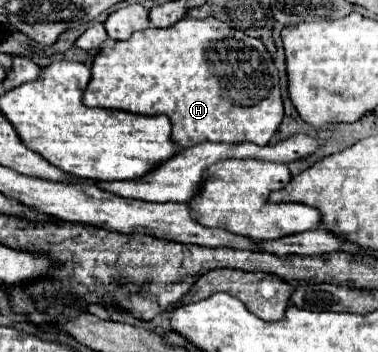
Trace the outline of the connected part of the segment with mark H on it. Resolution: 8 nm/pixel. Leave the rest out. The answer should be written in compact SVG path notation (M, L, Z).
M183 17L181 21L177 21L175 25L167 27L167 29L143 29L143 31L135 31L131 35L131 39L127 41L117 41L115 47L107 49L99 49L95 61L93 61L93 75L91 75L91 83L83 93L83 101L87 107L103 107L103 109L121 109L121 111L129 111L129 113L139 113L139 115L167 115L173 123L173 141L179 143L179 147L191 147L203 141L221 141L221 143L241 143L241 141L251 141L255 145L267 145L271 141L271 137L275 135L275 131L279 129L279 123L283 119L283 97L281 97L281 87L279 87L279 71L269 55L269 51L265 49L265 45L259 39L253 39L249 35L245 35L243 31L237 31L233 27L227 27L227 23L219 23L217 19L193 19L193 17Z

